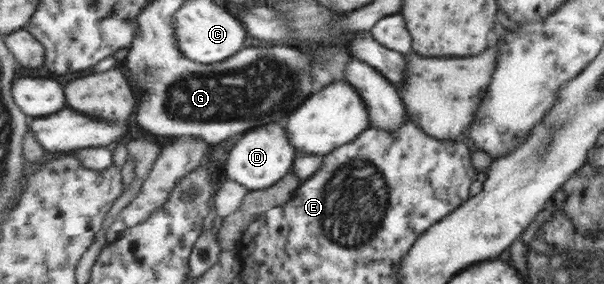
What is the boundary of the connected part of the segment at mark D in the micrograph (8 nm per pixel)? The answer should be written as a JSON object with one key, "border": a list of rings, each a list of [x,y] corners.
{"border":[[[272,123],[248,130],[238,137],[223,163],[227,180],[236,181],[252,190],[266,190],[287,178],[293,171],[297,149],[292,145],[288,130],[283,123]]]}

